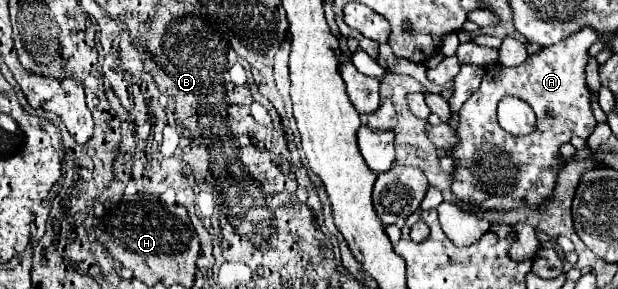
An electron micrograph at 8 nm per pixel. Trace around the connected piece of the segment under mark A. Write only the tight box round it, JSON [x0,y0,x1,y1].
[451,28,597,212]

